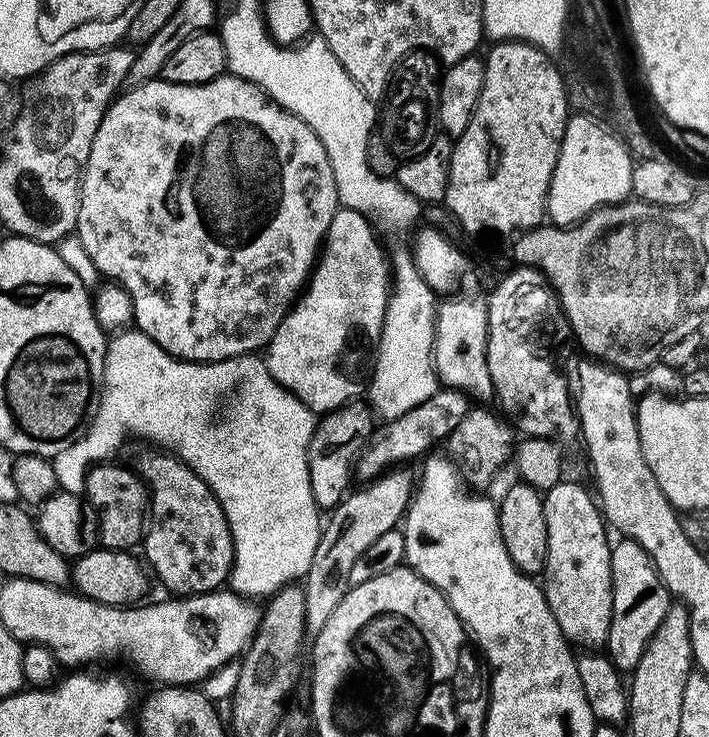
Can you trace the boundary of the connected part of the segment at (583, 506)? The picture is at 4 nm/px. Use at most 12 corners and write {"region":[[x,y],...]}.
{"region":[[544,492],[542,587],[568,643],[600,650],[612,544],[593,493]]}

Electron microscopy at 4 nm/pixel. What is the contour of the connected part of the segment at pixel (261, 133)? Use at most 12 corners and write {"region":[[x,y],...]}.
{"region":[[231,74],[121,91],[74,234],[180,360],[267,349],[341,203]]}

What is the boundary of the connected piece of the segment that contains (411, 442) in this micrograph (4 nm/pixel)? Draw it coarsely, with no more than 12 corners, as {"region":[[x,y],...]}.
{"region":[[441,387],[381,423],[355,475],[371,482],[443,445],[469,397]]}

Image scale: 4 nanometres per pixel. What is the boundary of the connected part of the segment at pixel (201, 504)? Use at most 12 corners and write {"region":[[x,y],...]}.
{"region":[[167,450],[141,454],[143,559],[177,597],[232,575],[218,498]]}

